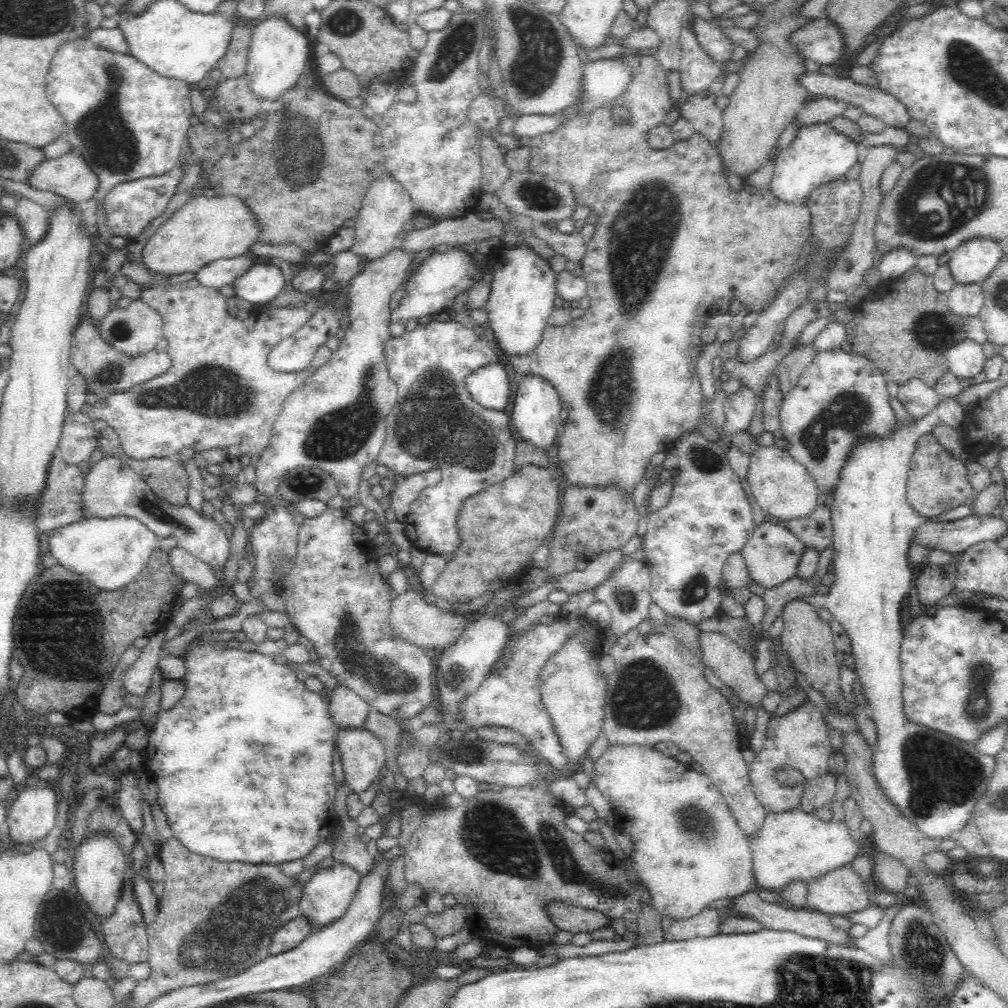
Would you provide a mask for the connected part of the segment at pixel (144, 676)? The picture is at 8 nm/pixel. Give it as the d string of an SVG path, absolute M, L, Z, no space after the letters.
M161 630L149 638L149 644L143 648L140 658L125 672L123 686L130 694L143 696L150 690L152 676L158 667L162 654L161 645L165 632Z

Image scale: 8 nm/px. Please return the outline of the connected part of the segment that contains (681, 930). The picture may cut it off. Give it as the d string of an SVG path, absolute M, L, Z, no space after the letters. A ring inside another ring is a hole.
M704 907L698 914L687 917L661 917L664 940L681 941L709 937L719 933L720 916L716 908Z

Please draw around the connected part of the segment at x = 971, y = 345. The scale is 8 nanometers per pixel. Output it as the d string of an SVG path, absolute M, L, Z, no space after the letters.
M966 337L946 350L946 360L947 370L963 379L980 374L987 358L983 344Z

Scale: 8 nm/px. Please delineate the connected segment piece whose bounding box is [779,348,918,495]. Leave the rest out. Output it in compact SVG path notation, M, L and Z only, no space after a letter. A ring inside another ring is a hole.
M841 348L828 349L818 351L812 362L803 368L794 386L783 396L779 406L779 428L784 432L788 452L807 468L815 481L818 495L834 493L836 486L840 484L840 472L844 470L850 454L860 442L890 438L898 428L914 425L918 421L915 419L912 424L908 424L898 420L890 407L886 384L887 380L882 372L869 358L843 351Z

